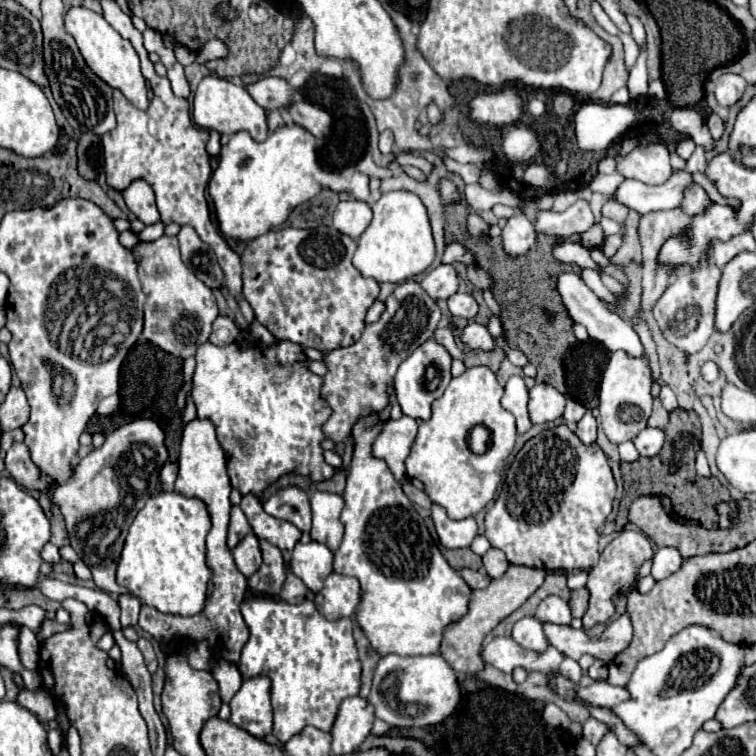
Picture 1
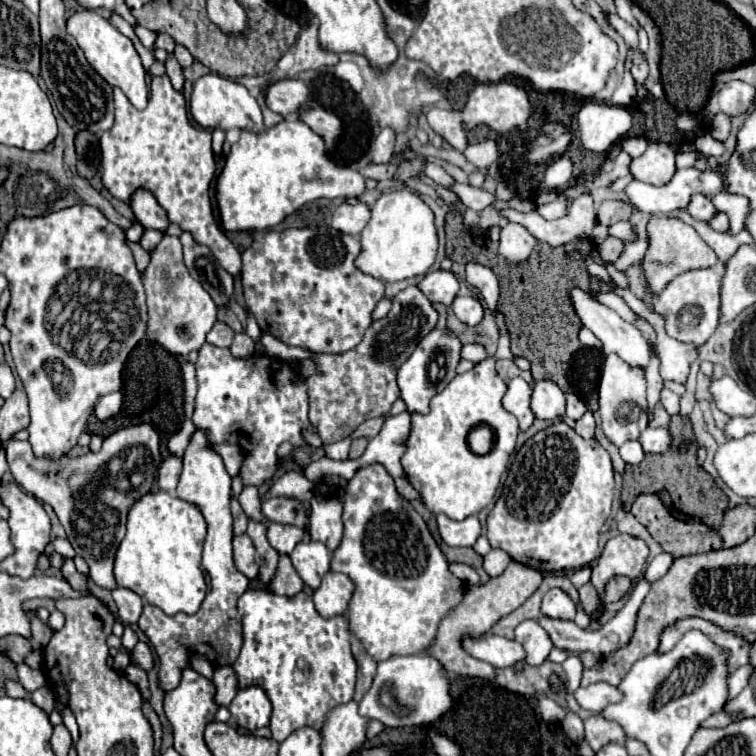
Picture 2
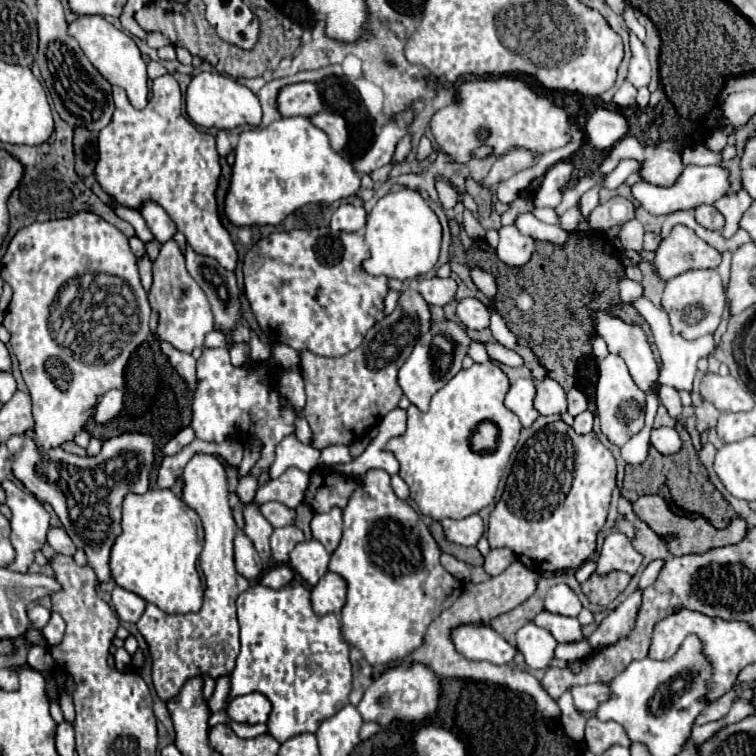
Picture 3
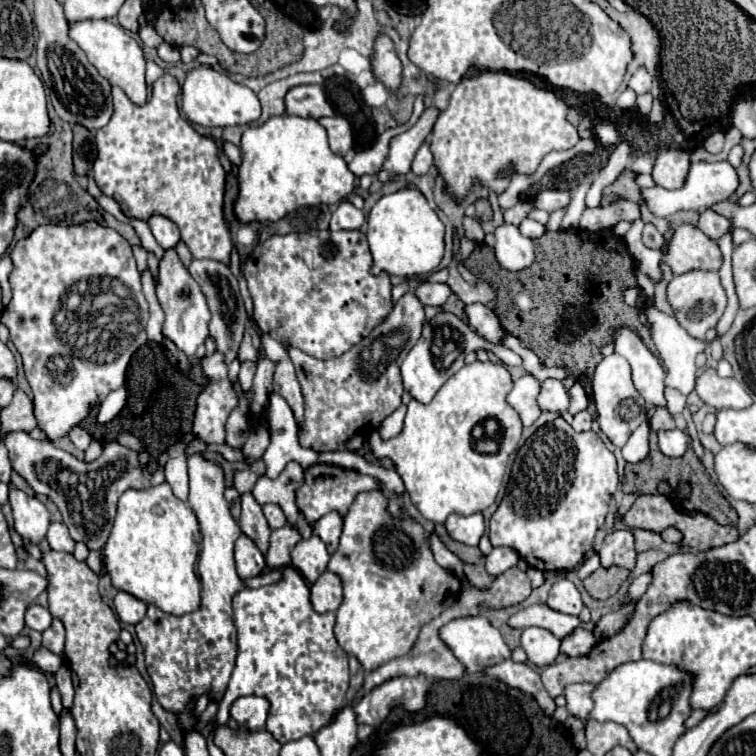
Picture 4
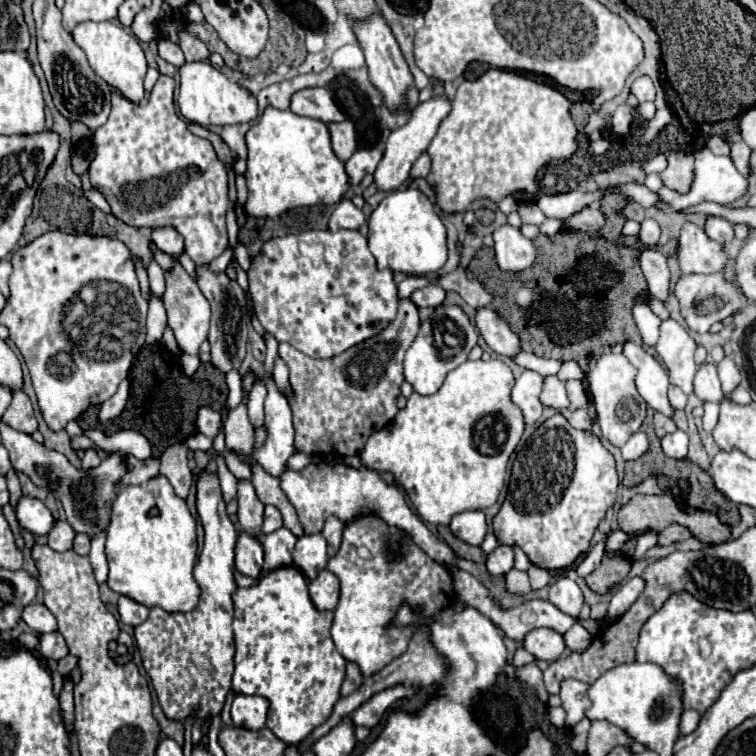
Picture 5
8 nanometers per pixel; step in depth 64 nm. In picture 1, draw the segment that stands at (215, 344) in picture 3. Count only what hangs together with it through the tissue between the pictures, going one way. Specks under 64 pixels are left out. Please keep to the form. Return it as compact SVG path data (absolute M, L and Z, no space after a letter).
M218 316L210 334L210 342L216 346L226 346L240 336L240 328L228 316Z

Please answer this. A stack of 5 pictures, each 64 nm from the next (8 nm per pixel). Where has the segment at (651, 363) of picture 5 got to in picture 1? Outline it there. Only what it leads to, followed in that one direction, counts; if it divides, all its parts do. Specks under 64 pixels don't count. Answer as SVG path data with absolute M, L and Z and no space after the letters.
M560 272L556 276L556 290L562 296L562 304L566 306L568 314L572 316L572 320L582 324L588 330L590 338L602 342L610 352L624 350L630 356L642 356L642 344L640 344L640 338L634 332L634 328L630 324L626 324L622 318L618 318L614 312L606 310L602 306L602 302L598 300L598 296L584 284L584 280L578 274L574 274L574 272Z

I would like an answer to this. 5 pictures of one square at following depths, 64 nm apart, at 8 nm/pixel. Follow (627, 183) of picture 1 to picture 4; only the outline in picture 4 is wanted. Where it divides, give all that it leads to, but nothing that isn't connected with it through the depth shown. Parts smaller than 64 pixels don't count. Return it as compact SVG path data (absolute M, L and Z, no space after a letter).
M696 162L690 166L688 178L682 188L676 188L676 190L666 190L660 186L640 188L640 196L654 216L668 218L680 210L702 210L702 208L710 208L712 204L724 202L736 190L736 186L738 186L738 176L728 162L712 162L712 164Z

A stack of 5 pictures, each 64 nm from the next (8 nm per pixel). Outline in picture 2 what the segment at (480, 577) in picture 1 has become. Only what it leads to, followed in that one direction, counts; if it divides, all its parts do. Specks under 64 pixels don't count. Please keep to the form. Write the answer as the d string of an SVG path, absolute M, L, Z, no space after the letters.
M450 564L450 570L454 576L458 576L466 586L478 586L480 584L480 576L476 574L474 568L466 566L466 564Z

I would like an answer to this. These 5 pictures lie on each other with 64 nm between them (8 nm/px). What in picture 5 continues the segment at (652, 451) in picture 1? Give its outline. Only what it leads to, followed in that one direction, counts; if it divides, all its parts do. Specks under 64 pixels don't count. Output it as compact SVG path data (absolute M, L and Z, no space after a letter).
M676 430L674 434L666 434L662 438L662 450L670 458L684 458L688 454L688 436L682 430Z

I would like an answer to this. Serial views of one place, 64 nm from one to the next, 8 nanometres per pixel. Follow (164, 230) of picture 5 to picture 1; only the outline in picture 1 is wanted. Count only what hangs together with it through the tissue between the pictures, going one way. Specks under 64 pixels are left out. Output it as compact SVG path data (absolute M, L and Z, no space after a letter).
M142 178L132 180L130 186L122 192L126 206L144 222L144 224L154 224L160 220L156 202L154 202L154 192L148 186L148 182L144 182Z

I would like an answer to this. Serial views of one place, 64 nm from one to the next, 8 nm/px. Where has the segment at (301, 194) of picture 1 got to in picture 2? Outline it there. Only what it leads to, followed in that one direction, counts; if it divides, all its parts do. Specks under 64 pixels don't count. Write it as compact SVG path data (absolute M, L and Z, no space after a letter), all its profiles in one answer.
M282 120L280 124L268 128L262 134L242 130L240 140L232 144L230 154L226 156L226 164L216 178L216 202L220 210L222 228L226 232L264 232L268 228L278 226L288 214L296 212L300 206L316 198L360 198L364 192L366 178L358 170L334 164L326 156L324 140L300 120Z

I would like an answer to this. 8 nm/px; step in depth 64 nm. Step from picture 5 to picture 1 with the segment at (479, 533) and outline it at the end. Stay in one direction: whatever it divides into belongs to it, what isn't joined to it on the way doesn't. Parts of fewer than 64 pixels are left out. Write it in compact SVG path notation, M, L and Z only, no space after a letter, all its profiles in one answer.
M432 504L432 520L440 538L440 544L444 548L468 548L470 542L476 536L476 520L464 518L464 520L452 520L448 518L446 510L442 506Z

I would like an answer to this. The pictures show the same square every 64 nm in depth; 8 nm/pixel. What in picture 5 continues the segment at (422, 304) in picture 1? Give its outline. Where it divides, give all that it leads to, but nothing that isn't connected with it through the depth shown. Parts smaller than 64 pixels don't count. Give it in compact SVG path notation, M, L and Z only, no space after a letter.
M402 298L398 302L398 312L396 318L380 332L376 338L368 338L362 344L356 344L342 352L340 356L326 358L326 360L316 360L294 346L282 342L278 346L278 354L286 360L290 368L290 386L294 392L294 398L290 400L292 412L294 412L294 430L296 430L296 448L306 454L342 454L342 456L352 456L360 454L364 450L366 440L382 430L396 414L398 414L398 396L400 396L400 386L404 382L402 376L402 360L416 340L416 334L420 330L420 314L418 306L410 298Z

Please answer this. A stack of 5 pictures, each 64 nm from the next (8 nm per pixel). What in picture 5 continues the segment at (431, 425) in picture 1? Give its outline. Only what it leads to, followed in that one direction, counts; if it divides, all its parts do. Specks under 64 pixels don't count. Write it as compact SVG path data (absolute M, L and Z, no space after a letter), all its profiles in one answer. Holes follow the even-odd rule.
M466 360L462 366L458 366L456 370L452 370L452 372L448 374L448 378L444 380L442 388L440 388L434 396L420 396L420 394L412 392L412 396L408 398L406 408L396 414L394 426L392 426L392 428L382 428L380 432L376 432L376 434L372 434L372 436L368 438L366 448L360 452L362 462L364 462L368 468L374 468L374 470L390 470L390 472L398 478L400 486L406 488L406 492L408 492L408 496L410 496L414 508L418 510L418 514L422 516L424 522L448 524L450 518L452 518L454 514L458 514L458 512L464 512L464 510L484 510L484 508L492 506L492 504L498 500L498 494L500 494L500 490L502 490L502 486L504 486L504 474L506 474L506 464L508 464L508 460L510 460L510 454L514 452L514 448L516 448L516 444L520 442L520 436L522 436L522 432L524 432L522 412L520 412L520 410L512 404L512 400L510 400L510 390L512 390L512 386L514 386L512 370L510 370L502 360L488 360L488 362L484 362L484 360L476 360L476 362ZM480 414L488 414L488 416L498 414L498 416L504 420L506 428L498 428L498 436L496 436L496 420L486 420L486 416L480 418ZM476 418L480 418L480 420L476 422ZM472 422L476 422L476 424L474 424L474 440L476 440L476 446L478 446L480 450L478 450L476 446L472 446ZM480 424L482 424L482 426L480 426ZM484 426L486 426L486 428L484 428ZM496 450L498 450L498 452L496 452ZM486 452L490 452L490 454L486 454Z

